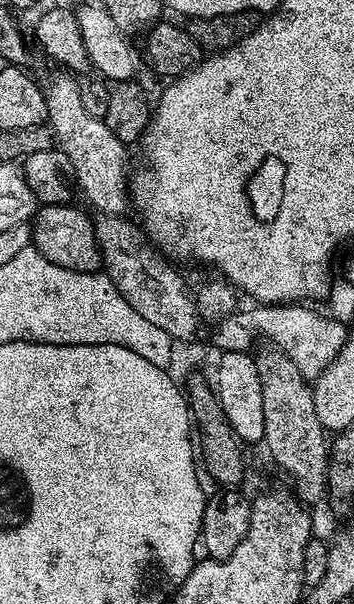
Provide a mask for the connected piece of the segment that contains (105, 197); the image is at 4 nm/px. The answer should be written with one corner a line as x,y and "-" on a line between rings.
59,72
50,80
49,86
44,89
47,98
47,108
49,116
48,125
52,126
55,135
56,145
67,156
67,160
71,160
71,164
77,173
77,185
80,193
89,197
89,202
96,209
95,211
102,214
124,215
125,202
127,206
127,195
130,193
131,186
127,179
130,177
129,158
125,155
127,150
126,143
119,141
115,136
115,132
111,132
111,128
107,128
107,124
100,117
97,118
91,111
85,107
85,102
81,99
81,86
76,82
74,75
69,72

